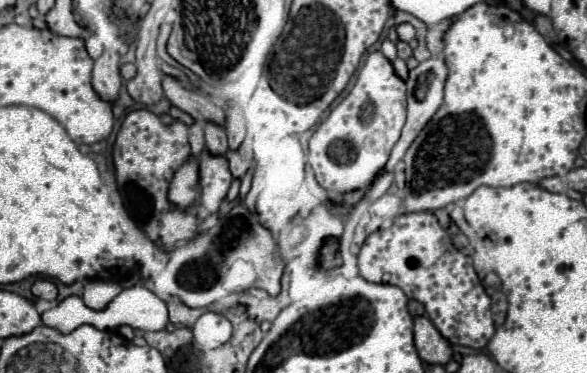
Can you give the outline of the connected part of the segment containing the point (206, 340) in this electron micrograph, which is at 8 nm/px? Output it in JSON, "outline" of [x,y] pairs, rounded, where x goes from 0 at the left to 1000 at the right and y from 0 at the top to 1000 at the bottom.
{"outline":[[[348,839],[327,877],[330,914],[341,936],[365,936],[395,903],[395,866],[375,839]]]}

